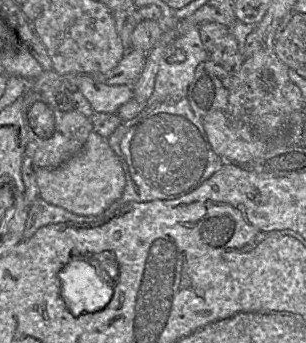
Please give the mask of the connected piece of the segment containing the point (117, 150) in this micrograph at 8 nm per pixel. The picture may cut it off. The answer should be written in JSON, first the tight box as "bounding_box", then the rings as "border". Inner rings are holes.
{"bounding_box":[23,26,222,239],"border":[[[194,26],[185,34],[179,35],[171,41],[166,49],[156,77],[154,91],[144,108],[133,119],[123,122],[108,138],[111,149],[118,157],[126,177],[126,185],[122,196],[113,202],[102,214],[95,216],[82,216],[74,214],[64,208],[52,205],[38,197],[30,206],[28,218],[23,232],[23,239],[30,239],[36,231],[48,224],[63,222],[105,223],[113,214],[128,202],[149,202],[153,200],[176,199],[197,190],[222,166],[222,158],[217,155],[209,142],[203,127],[202,118],[192,110],[188,101],[188,88],[192,83],[199,64],[208,60],[209,53],[204,47],[199,26]],[[176,50],[182,50],[186,59],[182,63],[171,63],[169,58]]]}

